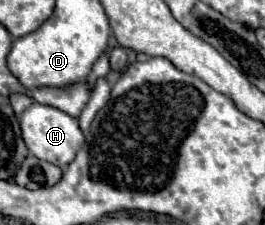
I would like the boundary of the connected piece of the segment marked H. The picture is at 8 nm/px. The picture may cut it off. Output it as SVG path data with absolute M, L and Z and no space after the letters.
M32 103L20 115L20 129L22 129L22 139L28 147L28 151L32 155L36 155L38 159L54 163L58 167L66 167L74 159L80 145L84 143L84 135L78 125L78 119L66 115L64 111L60 111L56 107L48 107L48 105L40 105L40 103Z

